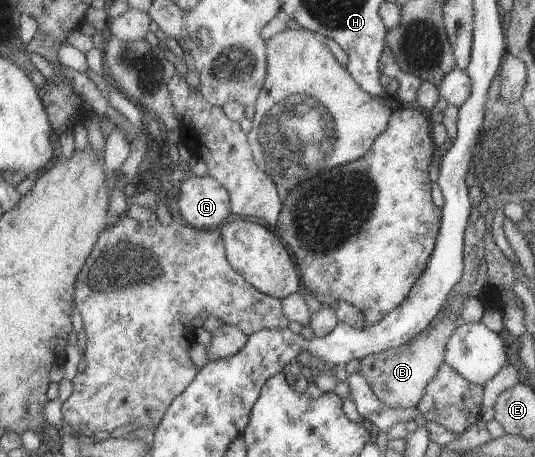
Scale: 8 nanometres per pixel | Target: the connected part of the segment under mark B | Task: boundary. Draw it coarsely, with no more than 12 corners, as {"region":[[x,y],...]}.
{"region":[[464,296],[407,343],[361,358],[358,373],[389,409],[416,407]]}

